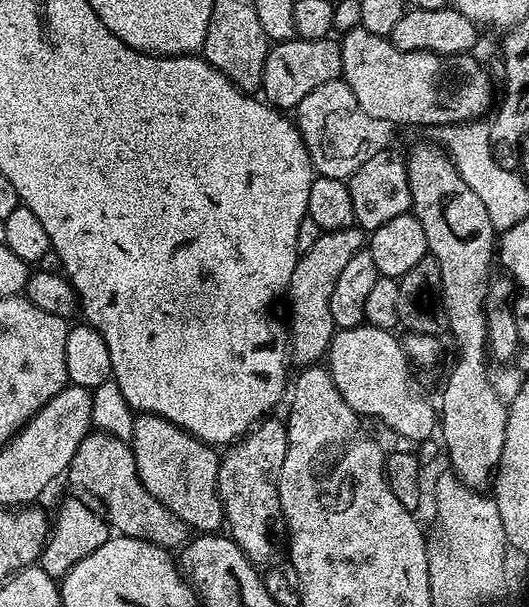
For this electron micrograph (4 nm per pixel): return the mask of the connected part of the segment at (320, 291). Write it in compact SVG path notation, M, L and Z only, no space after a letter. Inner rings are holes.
M353 225L337 231L323 232L318 237L318 241L314 241L314 245L310 245L310 249L297 258L296 268L292 276L286 280L286 287L288 287L288 311L292 314L292 323L290 319L290 355L295 362L296 359L300 362L301 368L319 364L327 356L328 347L332 344L332 337L338 330L332 316L330 293L334 293L334 285L342 274L342 268L345 267L346 261L350 261L350 257L354 253L365 250L365 247L366 232L361 227Z

